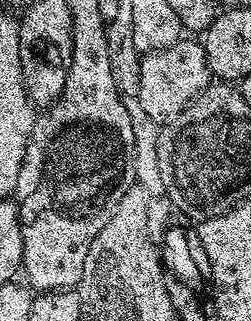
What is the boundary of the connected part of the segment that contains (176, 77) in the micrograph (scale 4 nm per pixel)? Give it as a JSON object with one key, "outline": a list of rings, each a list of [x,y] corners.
{"outline":[[[181,40],[170,44],[170,48],[143,55],[140,71],[142,80],[138,80],[138,96],[142,100],[142,112],[158,124],[178,117],[210,84],[206,52],[199,41]]]}

